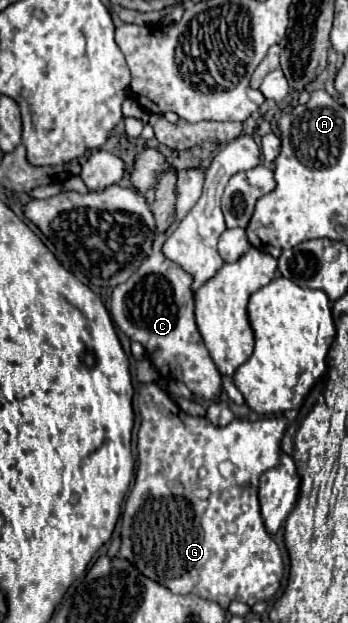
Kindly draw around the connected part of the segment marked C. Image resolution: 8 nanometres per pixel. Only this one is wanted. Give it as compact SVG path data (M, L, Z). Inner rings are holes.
M189 169L179 173L177 183L177 217L175 223L159 233L153 243L153 253L139 265L139 269L121 285L113 289L111 295L111 317L115 325L131 339L145 347L149 359L159 369L167 381L183 381L189 391L201 401L217 401L221 395L221 375L209 357L205 343L197 331L193 317L193 277L181 269L175 261L161 253L165 239L177 229L179 221L189 213L189 209L201 197L203 171Z

